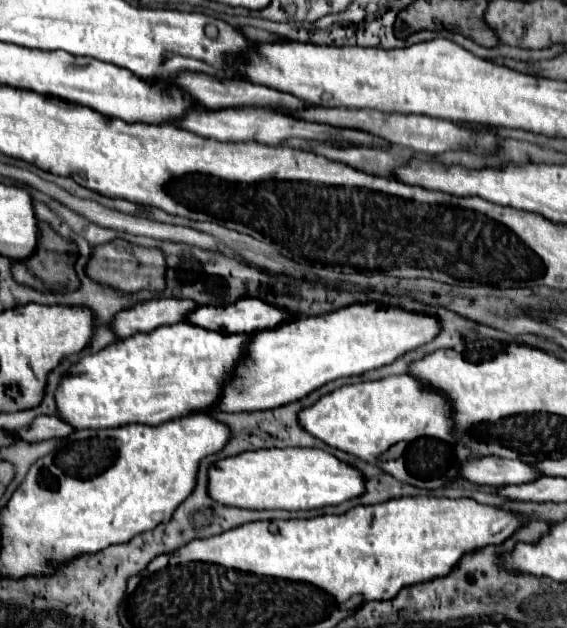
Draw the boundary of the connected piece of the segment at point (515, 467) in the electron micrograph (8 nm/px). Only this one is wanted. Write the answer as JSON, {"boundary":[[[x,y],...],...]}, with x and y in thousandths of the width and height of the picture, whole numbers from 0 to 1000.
{"boundary":[[[859,726],[838,736],[824,736],[817,758],[841,771],[866,771],[866,774],[894,774],[894,771],[922,771],[940,768],[954,758],[954,752],[919,732],[891,732],[877,726]]]}

